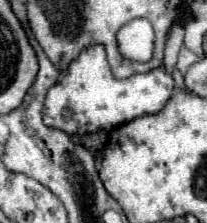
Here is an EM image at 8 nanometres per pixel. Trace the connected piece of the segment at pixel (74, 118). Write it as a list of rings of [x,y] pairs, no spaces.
[[[93,44],[87,46],[73,62],[69,62],[57,84],[49,88],[43,108],[43,122],[67,134],[89,134],[97,132],[99,128],[113,130],[137,116],[159,112],[171,98],[173,88],[175,80],[163,64],[147,74],[133,74],[129,78],[117,80],[109,68],[105,46]]]

